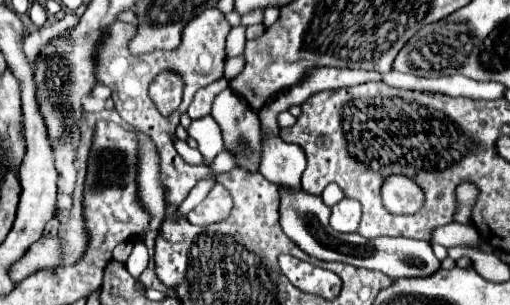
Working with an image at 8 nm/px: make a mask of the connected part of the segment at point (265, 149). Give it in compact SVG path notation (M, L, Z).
M262 130L262 162L260 172L274 184L300 188L300 176L306 168L304 150L298 144L288 144L280 136L264 136Z

